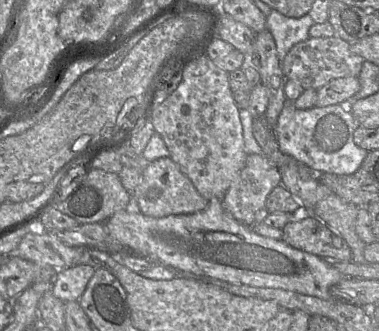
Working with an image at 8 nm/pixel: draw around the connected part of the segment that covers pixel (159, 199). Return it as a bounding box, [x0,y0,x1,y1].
[132,157,209,218]

